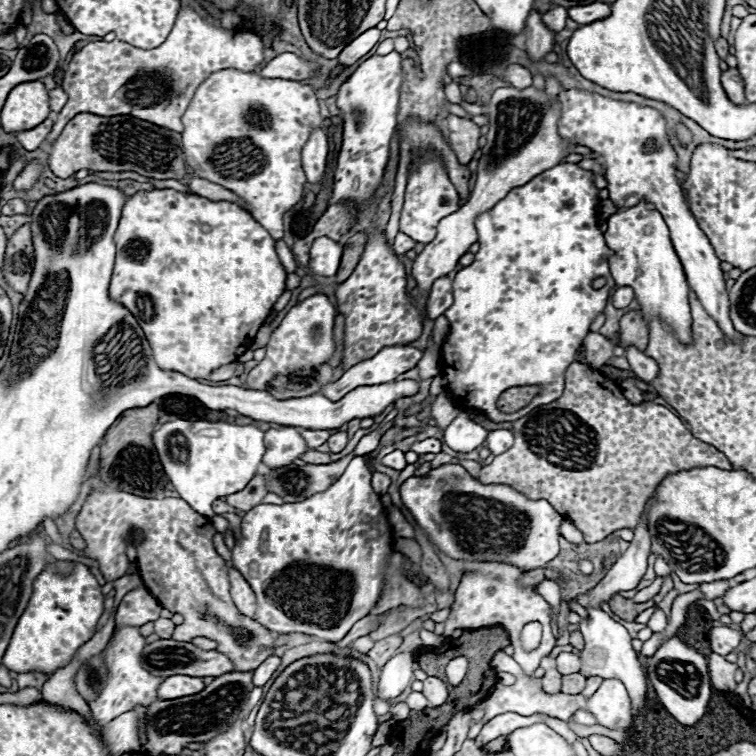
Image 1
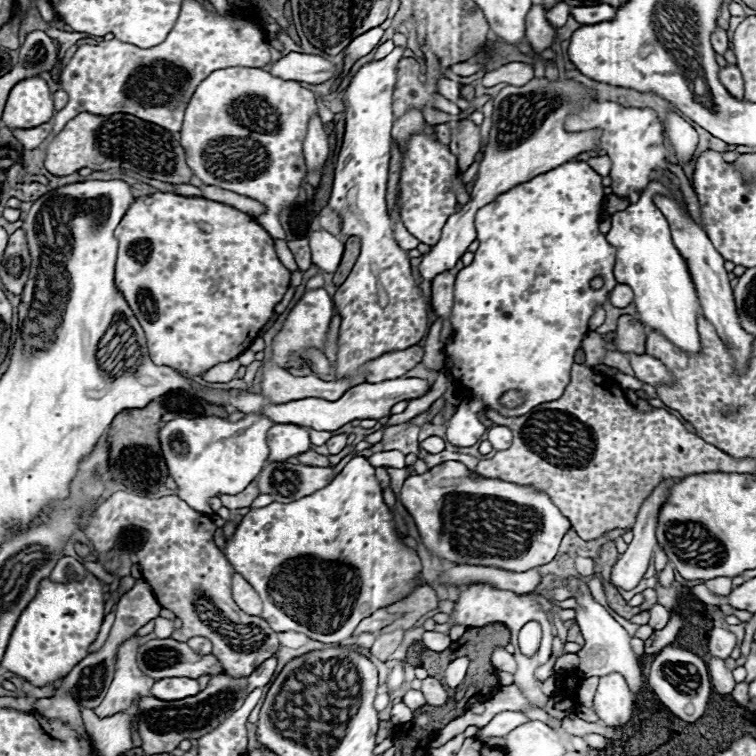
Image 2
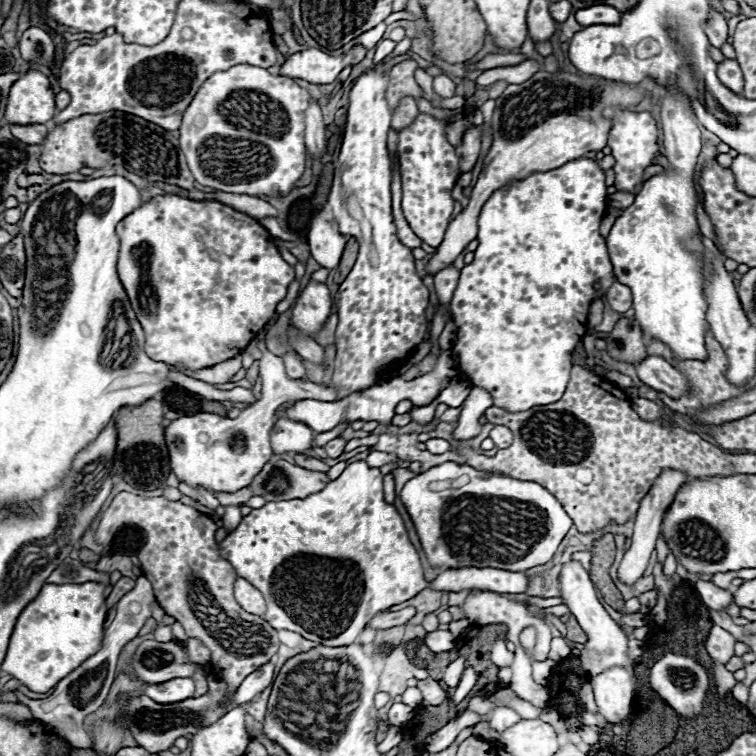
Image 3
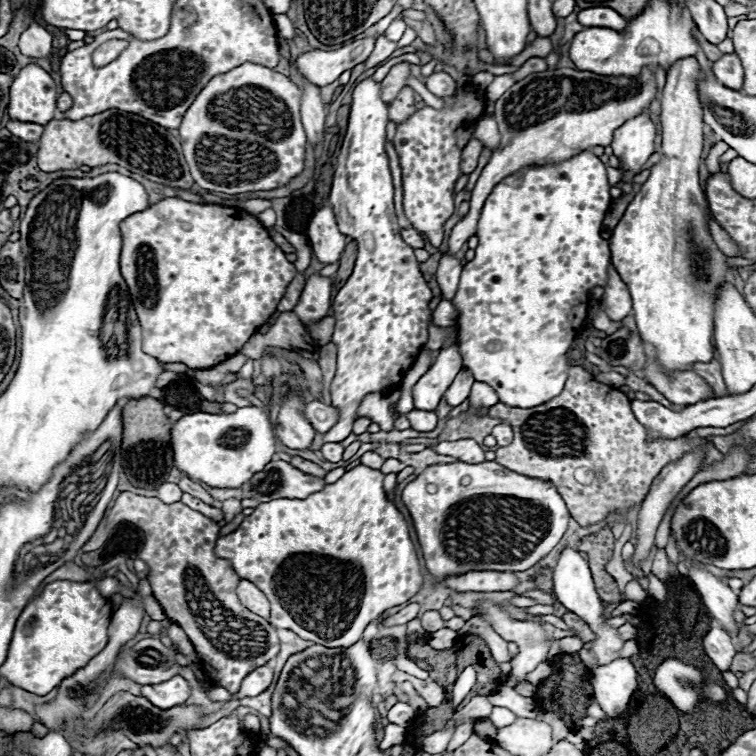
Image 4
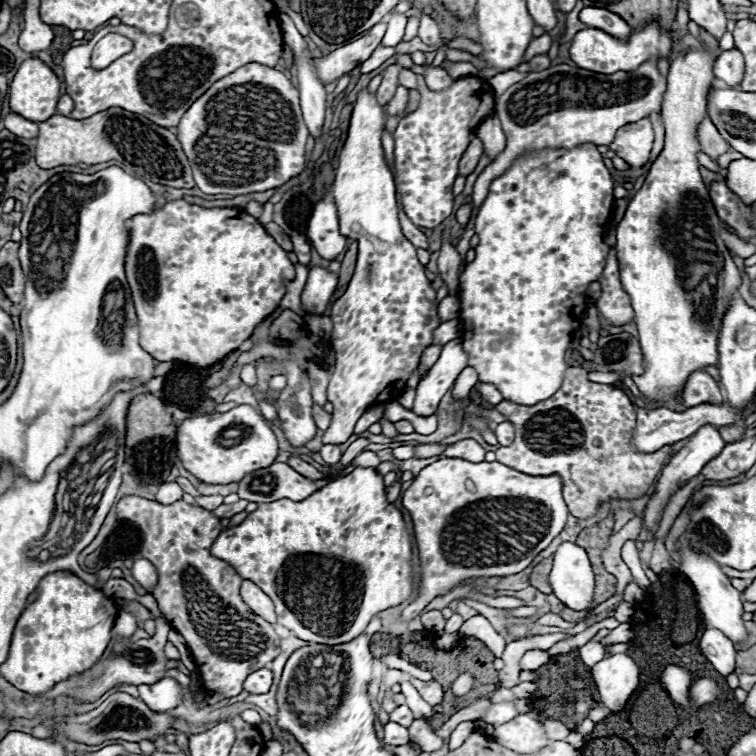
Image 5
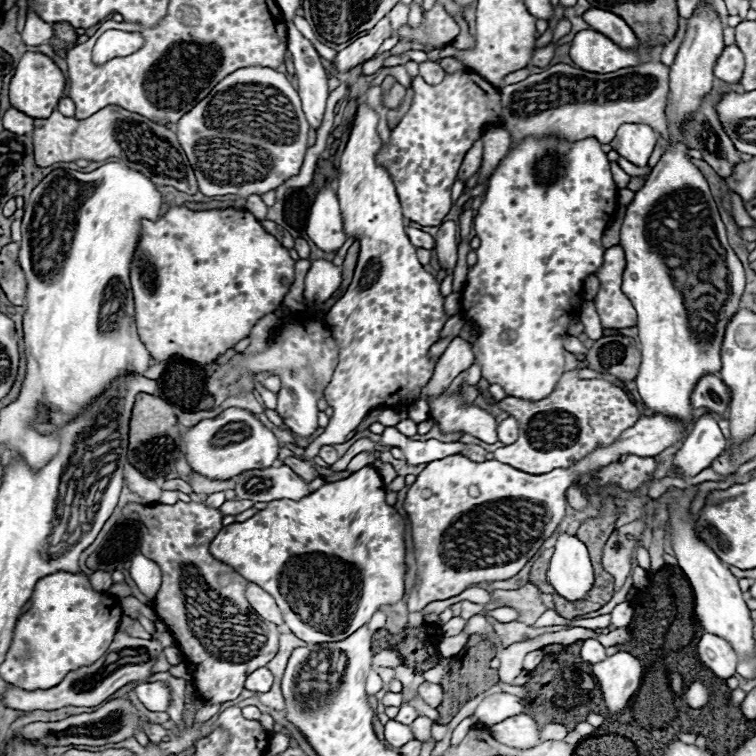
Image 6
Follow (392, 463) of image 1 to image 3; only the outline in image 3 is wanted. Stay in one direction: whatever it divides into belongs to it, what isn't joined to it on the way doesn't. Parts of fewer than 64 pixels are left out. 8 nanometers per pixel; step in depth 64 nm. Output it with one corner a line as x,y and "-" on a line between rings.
370,452
368,456
366,456
366,464
370,466
370,468
380,468
380,466
384,466
384,464
388,464
388,462
400,462
398,460
398,456
392,456
392,454
384,454
384,452

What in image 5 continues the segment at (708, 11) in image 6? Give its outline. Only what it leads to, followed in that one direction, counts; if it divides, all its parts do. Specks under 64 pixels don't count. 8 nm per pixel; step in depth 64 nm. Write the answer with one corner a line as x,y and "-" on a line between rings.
698,26
700,36
692,38
690,48
678,52
672,58
668,72
668,88
662,102
662,120
666,126
666,144
656,162
652,164
644,186
630,200
624,218
616,228
616,250
620,262
622,286
628,292
634,308
634,322
640,332
640,346
644,352
644,372
634,378
642,396
650,402
664,400
668,406
676,408
680,404
680,394
690,378
690,374
700,372
708,366
718,366
718,336
722,318
728,312
732,300
742,284
742,272
734,264
734,258
720,238
722,222
716,214
708,188
700,176
696,152
698,140
694,128
698,120
706,114
708,92
712,88
712,66
718,58
720,46
718,38

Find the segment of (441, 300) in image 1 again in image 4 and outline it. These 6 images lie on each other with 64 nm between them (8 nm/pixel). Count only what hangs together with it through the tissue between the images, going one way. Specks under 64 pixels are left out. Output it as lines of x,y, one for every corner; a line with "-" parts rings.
442,254
438,270
436,270
436,280
440,284
442,296
444,300
452,300
456,290
458,290
458,280
460,280
460,272
462,272
462,264
456,256
450,254

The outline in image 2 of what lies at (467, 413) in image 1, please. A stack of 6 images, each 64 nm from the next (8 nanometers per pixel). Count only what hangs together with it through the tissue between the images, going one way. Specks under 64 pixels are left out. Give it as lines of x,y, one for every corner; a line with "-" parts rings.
464,398
458,406
458,412
448,420
446,438
454,446
472,446
486,432
486,426
480,424
478,414
486,410
482,398

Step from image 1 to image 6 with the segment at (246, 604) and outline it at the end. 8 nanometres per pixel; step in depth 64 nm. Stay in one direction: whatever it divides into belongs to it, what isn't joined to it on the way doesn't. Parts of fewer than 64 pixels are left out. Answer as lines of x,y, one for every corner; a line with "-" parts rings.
248,584
246,588
246,598
250,600
250,606
258,612
258,616
262,616
264,620
270,620
274,624
284,624
284,618
282,618
282,612
278,610
274,598
264,592
260,586
256,584

